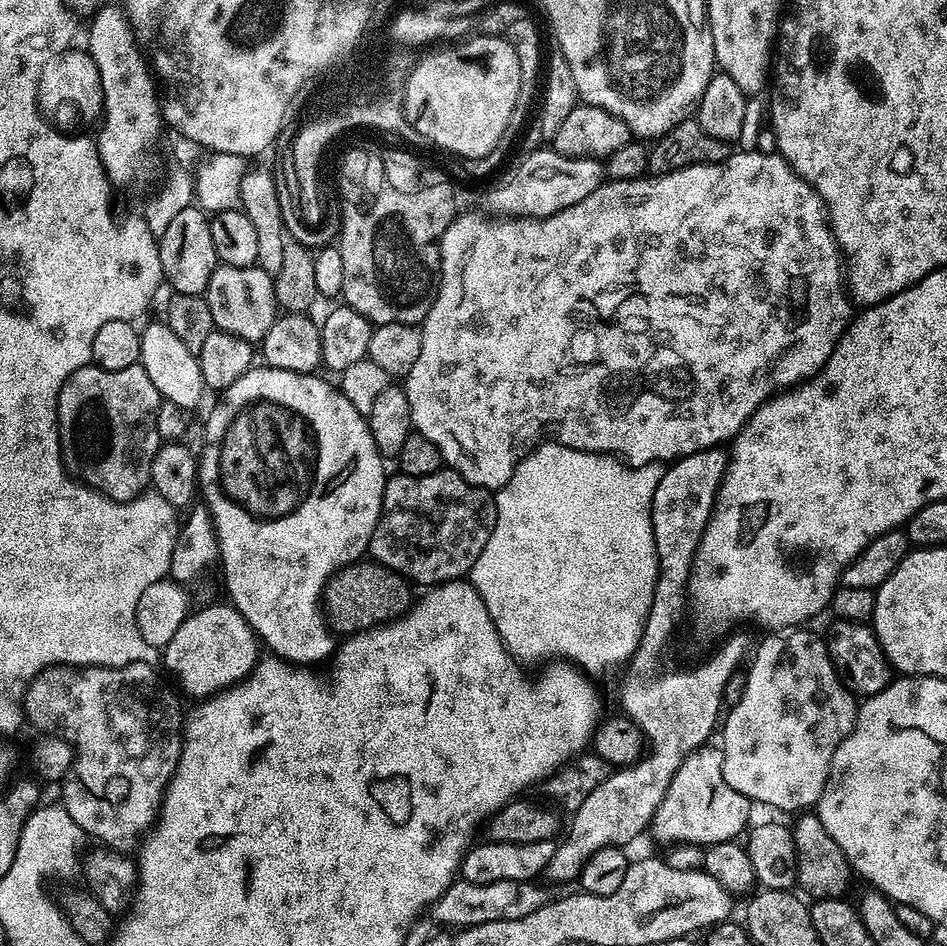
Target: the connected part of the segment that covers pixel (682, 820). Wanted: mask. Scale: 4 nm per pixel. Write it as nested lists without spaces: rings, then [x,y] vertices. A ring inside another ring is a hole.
[[[705,746],[688,755],[678,774],[674,774],[666,790],[666,798],[662,798],[654,814],[650,825],[651,835],[656,835],[665,846],[721,844],[727,840],[736,840],[739,832],[743,833],[749,827],[748,815],[753,805],[726,783],[722,774],[724,753],[719,747],[712,747]]]

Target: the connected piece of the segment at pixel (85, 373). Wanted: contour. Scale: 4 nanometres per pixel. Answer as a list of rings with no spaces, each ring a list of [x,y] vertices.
[[[140,364],[134,366],[126,366],[126,370],[106,370],[105,368],[97,368],[89,366],[87,368],[79,368],[74,375],[66,381],[60,391],[60,402],[56,407],[56,413],[60,418],[60,450],[64,454],[64,464],[68,467],[68,471],[78,480],[83,480],[90,487],[95,488],[97,492],[103,492],[106,496],[113,498],[131,498],[139,496],[141,492],[149,487],[152,478],[152,463],[154,462],[154,454],[161,446],[161,438],[156,429],[156,415],[162,403],[158,390],[155,389],[150,377],[146,374]]]

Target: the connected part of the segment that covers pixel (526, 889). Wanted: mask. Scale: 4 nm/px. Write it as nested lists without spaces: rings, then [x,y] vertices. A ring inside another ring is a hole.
[[[453,881],[451,887],[432,906],[435,918],[446,928],[461,928],[481,925],[482,922],[521,920],[526,914],[534,914],[546,902],[546,895],[539,883],[526,881],[496,881],[488,884]]]

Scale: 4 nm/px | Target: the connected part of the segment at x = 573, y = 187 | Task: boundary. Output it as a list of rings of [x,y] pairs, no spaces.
[[[557,150],[534,154],[528,158],[516,172],[512,172],[504,182],[489,187],[484,198],[483,207],[492,214],[505,215],[510,213],[514,216],[526,216],[529,218],[540,219],[546,216],[552,216],[570,205],[577,204],[583,198],[588,197],[597,189],[598,185],[604,182],[606,170],[603,163],[597,157],[589,156],[568,156]]]

